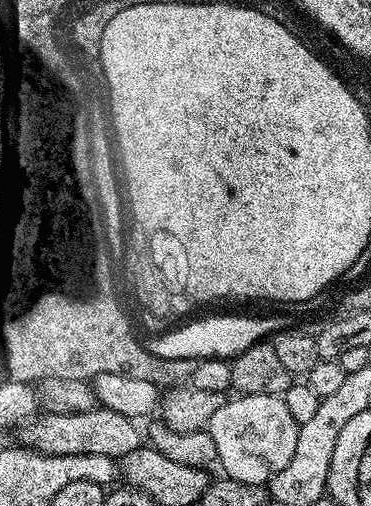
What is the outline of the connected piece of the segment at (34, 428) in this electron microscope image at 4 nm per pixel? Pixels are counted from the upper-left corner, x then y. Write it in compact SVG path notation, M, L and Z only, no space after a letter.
M96 406L81 414L43 414L18 429L18 443L41 454L105 454L122 458L141 446L136 421L105 407Z

